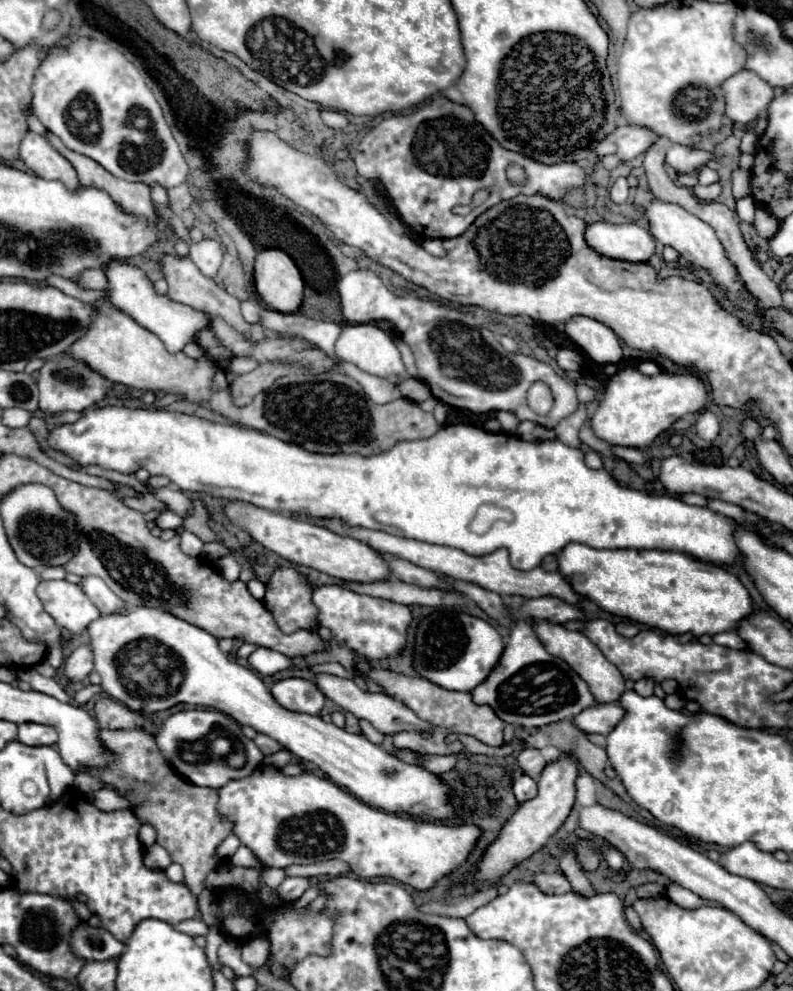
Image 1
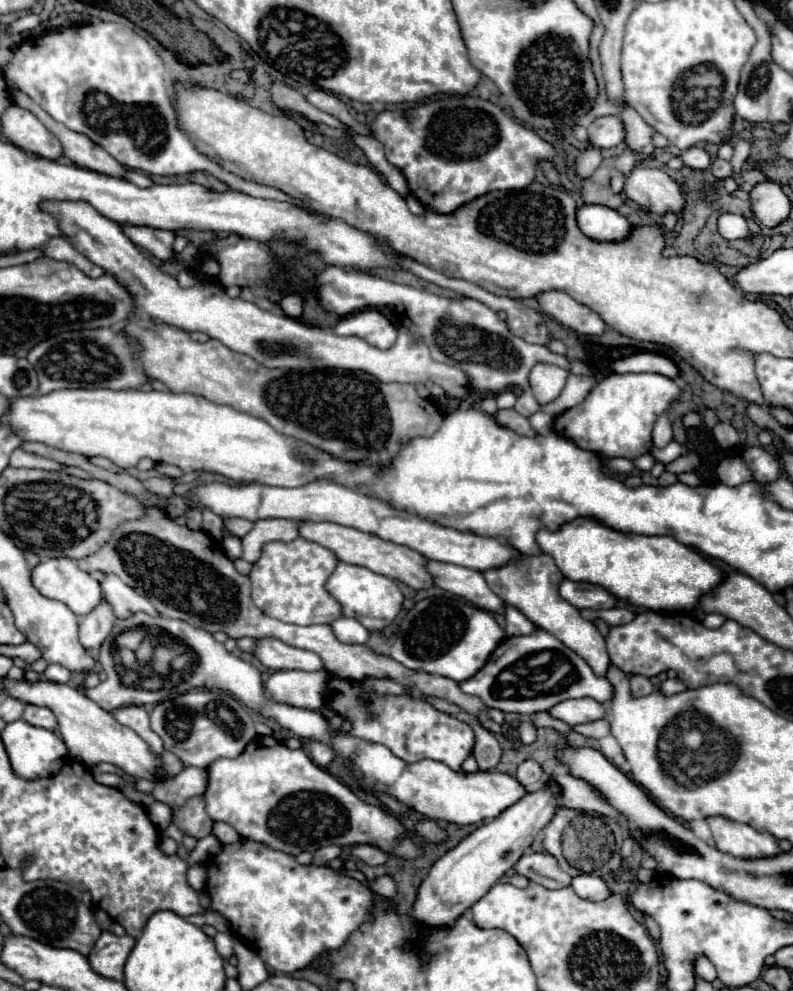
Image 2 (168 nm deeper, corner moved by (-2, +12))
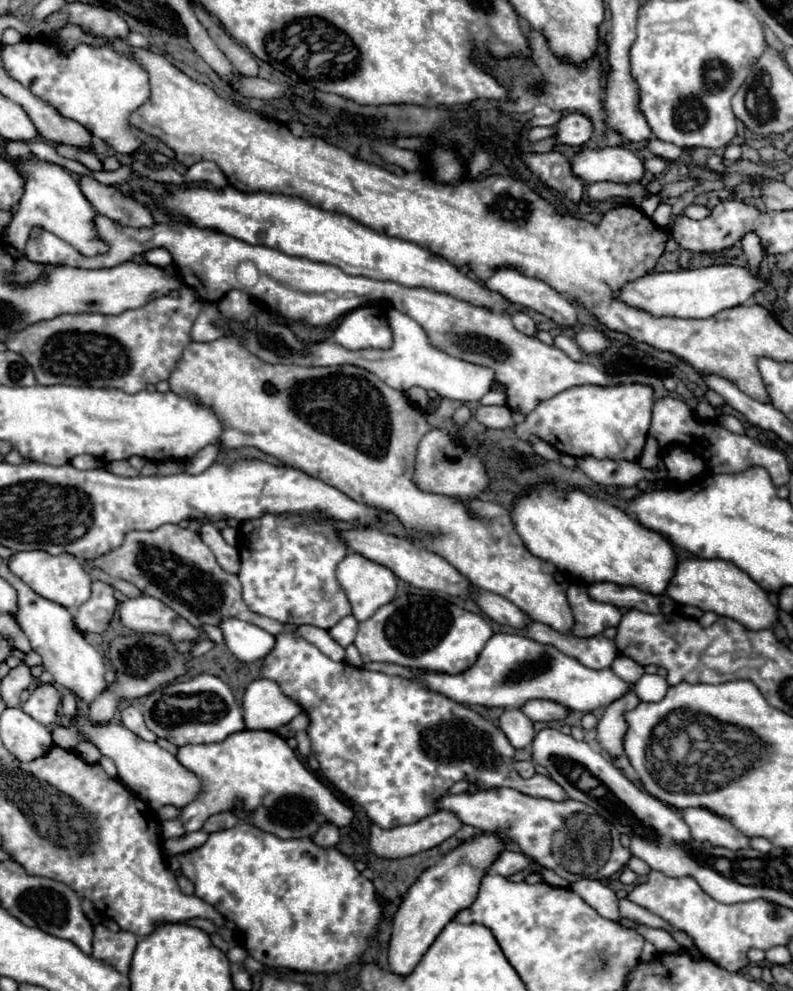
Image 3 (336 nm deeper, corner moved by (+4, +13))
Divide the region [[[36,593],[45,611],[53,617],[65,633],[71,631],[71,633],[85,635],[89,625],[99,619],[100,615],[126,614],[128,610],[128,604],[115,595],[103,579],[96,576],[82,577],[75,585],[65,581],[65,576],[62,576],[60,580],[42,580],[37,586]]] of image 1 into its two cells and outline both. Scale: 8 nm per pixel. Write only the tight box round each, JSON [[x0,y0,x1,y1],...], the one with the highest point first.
[[36,576,102,635],[79,577,128,614]]

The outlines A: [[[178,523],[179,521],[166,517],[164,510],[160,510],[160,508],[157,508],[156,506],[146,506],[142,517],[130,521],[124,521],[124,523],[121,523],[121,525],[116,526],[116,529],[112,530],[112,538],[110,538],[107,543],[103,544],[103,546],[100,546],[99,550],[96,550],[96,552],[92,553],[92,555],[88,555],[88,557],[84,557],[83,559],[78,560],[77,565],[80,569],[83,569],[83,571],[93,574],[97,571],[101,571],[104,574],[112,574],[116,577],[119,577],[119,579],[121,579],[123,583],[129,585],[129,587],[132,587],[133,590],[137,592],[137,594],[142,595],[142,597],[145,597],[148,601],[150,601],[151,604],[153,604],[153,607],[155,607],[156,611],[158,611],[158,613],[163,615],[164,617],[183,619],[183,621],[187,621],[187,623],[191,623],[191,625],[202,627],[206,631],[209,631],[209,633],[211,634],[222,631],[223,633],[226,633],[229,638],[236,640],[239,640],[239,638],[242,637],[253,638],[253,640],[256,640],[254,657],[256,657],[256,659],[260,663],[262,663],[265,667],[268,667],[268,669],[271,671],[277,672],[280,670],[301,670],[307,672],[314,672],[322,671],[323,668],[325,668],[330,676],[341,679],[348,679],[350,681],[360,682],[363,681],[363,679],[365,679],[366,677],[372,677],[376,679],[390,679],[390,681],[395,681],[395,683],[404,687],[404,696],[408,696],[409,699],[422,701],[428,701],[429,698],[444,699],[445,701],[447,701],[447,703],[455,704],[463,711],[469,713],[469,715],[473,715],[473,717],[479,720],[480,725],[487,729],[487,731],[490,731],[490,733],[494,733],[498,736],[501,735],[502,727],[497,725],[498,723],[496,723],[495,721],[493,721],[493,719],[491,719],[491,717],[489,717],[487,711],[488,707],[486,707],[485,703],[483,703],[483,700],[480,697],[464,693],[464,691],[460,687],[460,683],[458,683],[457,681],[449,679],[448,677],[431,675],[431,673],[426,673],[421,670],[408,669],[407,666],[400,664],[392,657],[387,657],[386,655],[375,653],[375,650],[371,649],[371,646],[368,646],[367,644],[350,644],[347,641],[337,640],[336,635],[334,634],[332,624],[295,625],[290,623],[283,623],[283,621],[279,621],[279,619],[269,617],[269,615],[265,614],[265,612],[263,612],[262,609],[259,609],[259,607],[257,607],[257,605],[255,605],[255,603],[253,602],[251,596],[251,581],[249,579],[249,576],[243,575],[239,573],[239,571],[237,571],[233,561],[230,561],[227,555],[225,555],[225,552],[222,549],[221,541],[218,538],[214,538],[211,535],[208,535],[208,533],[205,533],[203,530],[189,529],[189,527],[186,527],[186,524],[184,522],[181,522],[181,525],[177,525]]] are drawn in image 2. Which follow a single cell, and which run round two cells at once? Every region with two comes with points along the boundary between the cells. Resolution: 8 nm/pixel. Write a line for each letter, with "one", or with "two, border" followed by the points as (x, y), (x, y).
A: two, border (255, 639), (274, 637), (286, 644), (315, 652), (321, 658), (324, 667)

